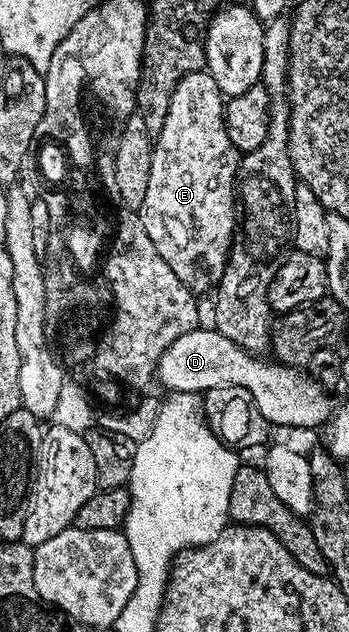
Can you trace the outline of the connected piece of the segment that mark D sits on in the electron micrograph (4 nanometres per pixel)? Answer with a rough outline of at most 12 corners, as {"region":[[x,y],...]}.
{"region":[[220,331],[177,337],[164,392],[240,387],[268,424],[322,428],[330,394],[306,370]]}

